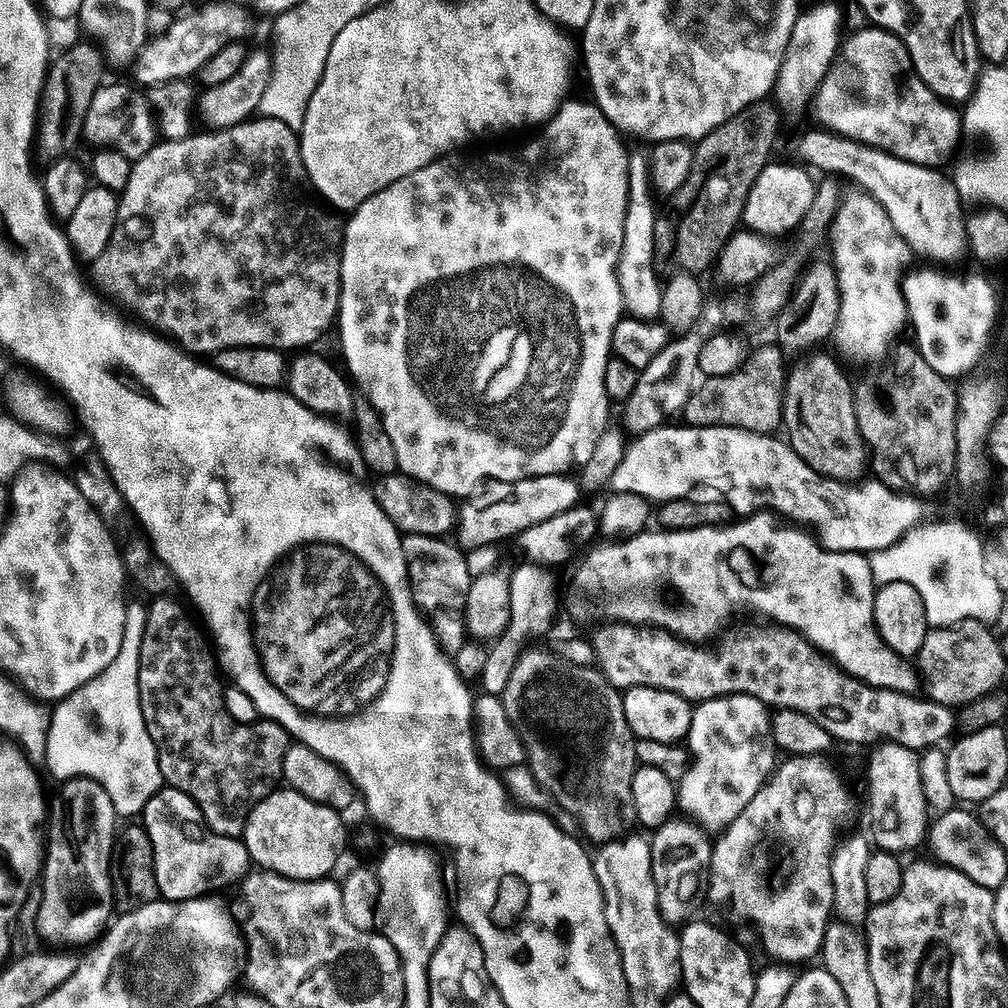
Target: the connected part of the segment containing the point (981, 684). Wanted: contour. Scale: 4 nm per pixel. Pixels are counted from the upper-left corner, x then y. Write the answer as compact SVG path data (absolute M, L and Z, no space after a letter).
M963 620L957 624L929 627L926 638L922 638L922 646L916 651L914 667L922 677L922 688L925 688L927 699L936 704L963 706L982 698L989 692L997 691L1004 680L1004 652L991 632L989 625L983 620Z

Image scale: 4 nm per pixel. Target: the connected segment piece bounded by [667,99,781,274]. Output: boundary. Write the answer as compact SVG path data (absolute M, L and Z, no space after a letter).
M762 99L746 106L695 141L692 175L667 197L669 206L680 212L668 220L669 230L676 232L672 256L677 269L693 274L701 274L707 268L709 271L733 232L741 227L750 186L754 186L754 178L769 163L768 155L780 132L781 109L768 103Z

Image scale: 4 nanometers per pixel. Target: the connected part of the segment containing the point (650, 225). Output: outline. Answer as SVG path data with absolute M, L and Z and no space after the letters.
M633 155L628 162L628 209L616 273L625 309L641 320L659 317L662 302L662 280L661 277L656 277L656 208L652 205L652 194L654 195L650 187L649 165L645 157L643 160L642 157Z

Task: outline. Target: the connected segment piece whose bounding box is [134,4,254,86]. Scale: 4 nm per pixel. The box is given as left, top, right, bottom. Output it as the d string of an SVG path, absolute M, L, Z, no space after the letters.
M204 4L197 12L190 13L185 20L173 19L171 26L165 32L153 35L144 47L136 52L135 83L140 86L145 86L144 84L155 86L167 80L195 77L202 62L206 62L210 54L222 50L222 42L229 42L228 34L230 40L238 40L238 34L242 34L242 30L247 30L249 33L253 31L254 24L251 20L253 17L241 9L238 10L227 8L224 4Z

